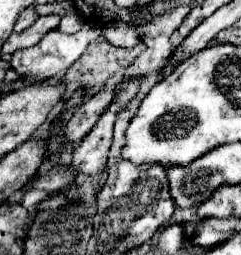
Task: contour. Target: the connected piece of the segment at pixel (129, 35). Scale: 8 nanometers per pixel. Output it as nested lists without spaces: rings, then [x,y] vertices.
[[[112,21],[112,23],[104,25],[102,35],[108,43],[112,43],[116,47],[134,47],[140,41],[136,27],[130,23],[122,23],[122,21]]]

